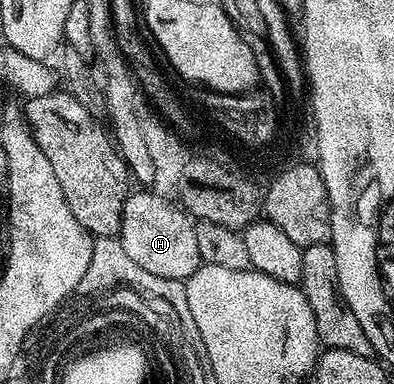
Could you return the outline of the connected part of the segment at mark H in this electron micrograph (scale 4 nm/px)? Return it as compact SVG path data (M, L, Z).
M148 190L138 191L128 195L123 207L117 238L123 243L125 254L129 254L137 266L149 270L149 274L157 274L157 278L187 281L201 263L197 254L196 221L170 199Z

